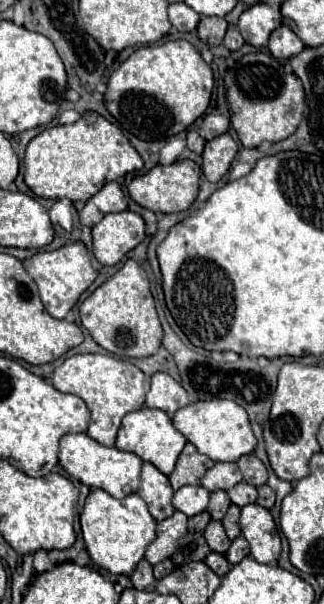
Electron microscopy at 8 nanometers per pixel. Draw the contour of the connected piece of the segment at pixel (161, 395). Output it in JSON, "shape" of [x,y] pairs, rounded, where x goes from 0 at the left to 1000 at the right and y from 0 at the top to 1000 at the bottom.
{"shape":[[[481,616],[469,623],[469,639],[451,652],[451,672],[506,679],[512,685],[537,685],[543,679],[580,672],[580,652],[574,646],[512,616]]]}

